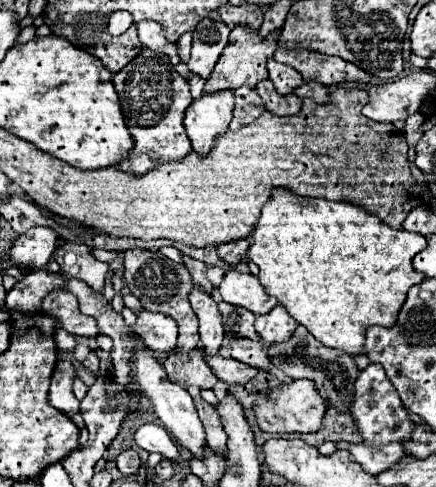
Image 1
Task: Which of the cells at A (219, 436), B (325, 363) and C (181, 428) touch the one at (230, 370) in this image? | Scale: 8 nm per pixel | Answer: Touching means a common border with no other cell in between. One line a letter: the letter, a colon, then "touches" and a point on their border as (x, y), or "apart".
A: apart
B: apart
C: apart

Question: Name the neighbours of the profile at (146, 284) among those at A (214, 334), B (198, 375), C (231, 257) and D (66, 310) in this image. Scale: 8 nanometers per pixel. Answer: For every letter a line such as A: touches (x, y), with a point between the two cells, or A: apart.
A: touches (196, 316)
B: touches (185, 353)
C: apart
D: apart

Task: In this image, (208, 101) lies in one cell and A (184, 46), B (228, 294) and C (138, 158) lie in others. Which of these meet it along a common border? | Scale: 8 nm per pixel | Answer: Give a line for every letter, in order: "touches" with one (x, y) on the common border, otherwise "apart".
A: apart
B: apart
C: touches (185, 128)

